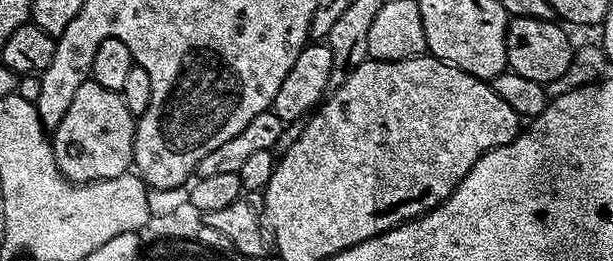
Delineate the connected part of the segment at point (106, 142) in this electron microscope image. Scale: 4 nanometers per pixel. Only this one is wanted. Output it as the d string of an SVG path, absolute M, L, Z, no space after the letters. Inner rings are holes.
M84 79L80 85L78 82L71 90L71 102L56 120L50 138L57 167L76 183L120 177L132 168L135 159L136 124L136 118L118 93L90 79Z

